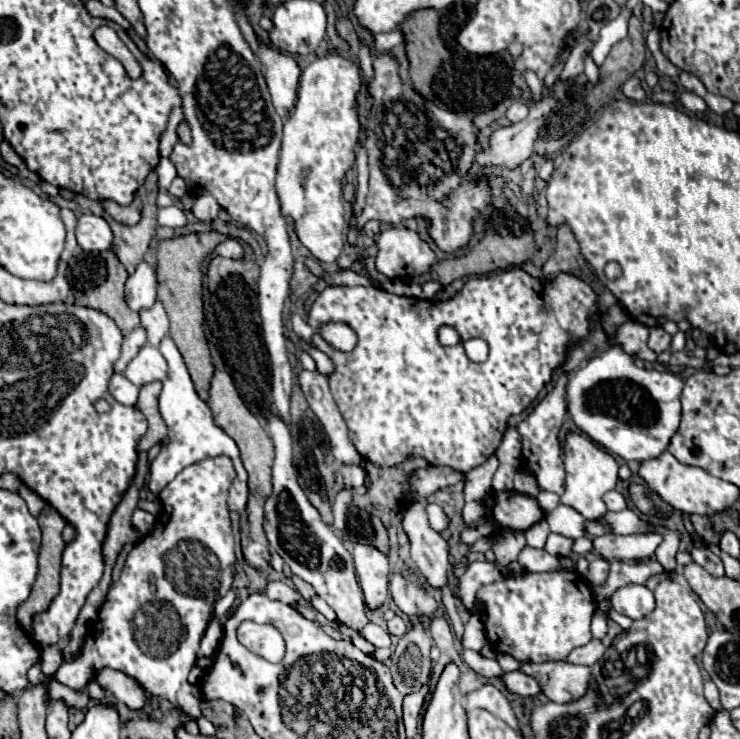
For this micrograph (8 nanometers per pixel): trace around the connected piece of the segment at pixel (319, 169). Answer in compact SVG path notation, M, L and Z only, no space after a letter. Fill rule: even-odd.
M327 52L323 58L311 62L299 82L299 96L295 104L295 114L285 124L283 132L283 148L279 158L279 174L277 174L277 194L281 200L281 212L295 218L295 230L305 248L321 260L321 262L335 262L343 248L343 224L345 224L345 210L343 210L343 180L347 170L355 162L355 146L359 140L359 114L357 114L357 94L361 90L361 74L359 66L351 60L345 60L339 52ZM297 176L303 180L303 192L297 192Z

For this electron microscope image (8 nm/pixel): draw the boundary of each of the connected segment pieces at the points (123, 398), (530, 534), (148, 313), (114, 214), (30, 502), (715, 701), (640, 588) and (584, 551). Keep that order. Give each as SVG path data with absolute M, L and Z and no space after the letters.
M113 374L109 382L109 392L119 404L125 404L125 406L135 406L139 396L139 388L131 384L123 374Z
M545 520L537 522L535 526L531 526L531 528L525 532L527 546L531 546L531 548L543 548L545 542L547 542L547 536L549 536L549 526L547 526Z
M157 300L153 308L149 310L141 310L141 326L145 328L147 332L147 340L151 346L159 346L159 342L169 336L169 320L167 320L167 314L161 306L161 302Z
M135 196L135 200L131 202L131 206L119 206L111 200L105 200L103 202L103 208L105 212L119 224L127 224L127 226L133 226L139 222L141 218L141 198Z
M21 486L21 488L19 488L19 496L27 502L27 506L29 506L31 514L33 514L33 516L39 516L41 508L45 506L45 502L43 502L43 500L33 492L33 490L29 490L27 486Z
M705 680L705 700L711 704L713 710L721 710L721 702L719 702L719 690L711 680Z
M627 584L615 590L615 594L611 596L611 606L631 620L639 620L655 608L655 598L653 592L643 584Z
M587 536L577 538L577 540L575 540L575 544L573 544L573 552L581 554L581 556L591 554L591 552L593 552L593 542L591 542L591 538L587 538Z

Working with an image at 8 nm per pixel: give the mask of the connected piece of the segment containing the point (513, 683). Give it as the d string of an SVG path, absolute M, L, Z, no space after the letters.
M505 672L503 674L503 684L509 692L519 694L519 696L535 696L539 694L539 684L535 682L535 678L523 674L523 672Z

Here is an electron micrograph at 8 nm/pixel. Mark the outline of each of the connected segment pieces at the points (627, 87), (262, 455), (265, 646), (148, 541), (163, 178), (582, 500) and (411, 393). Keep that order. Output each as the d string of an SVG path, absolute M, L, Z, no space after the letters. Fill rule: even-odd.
M631 76L625 84L623 84L623 94L631 100L637 100L637 102L643 102L645 100L645 90L641 86L641 80L637 76Z
M219 366L219 370L215 370L213 380L211 380L211 390L209 390L209 406L213 412L213 420L215 424L219 424L239 446L241 450L241 460L243 466L249 474L249 502L247 502L247 522L249 522L249 532L251 538L261 542L261 544L269 544L263 532L263 504L271 494L271 464L273 464L273 442L271 436L265 432L265 428L257 422L257 418L249 412L249 408L245 406L245 402L241 400L231 376L223 370L223 366Z
M243 622L237 630L237 638L247 650L251 650L253 654L259 654L261 658L267 658L269 662L283 660L285 642L279 630L275 630L275 626Z
M215 456L187 466L161 490L159 498L163 510L157 516L155 528L129 552L119 580L107 592L107 600L99 610L95 626L85 636L79 656L65 660L57 670L57 680L61 684L73 690L83 690L83 686L87 686L87 682L91 682L99 670L113 668L135 678L151 696L169 700L181 714L191 718L201 716L199 700L191 694L187 674L197 660L199 642L215 614L217 598L223 598L233 584L235 540L227 510L227 492L233 478L233 462L227 456ZM167 558L171 558L169 562L177 562L175 582L167 574Z
M161 158L161 162L159 162L159 166L155 168L155 172L159 174L159 188L161 188L161 190L167 190L169 184L173 182L173 178L177 176L177 170L175 170L175 166L171 164L169 158Z
M579 434L567 436L567 442L563 446L563 456L565 456L563 462L565 462L567 478L565 478L565 494L561 496L561 504L573 506L589 520L601 520L603 514L607 514L603 494L607 494L609 490L615 490L619 480L617 478L619 466L615 458L607 450L601 450L599 446L595 446L587 436L579 436Z
M507 268L507 270L499 270L499 272L489 272L487 276L475 276L471 278L453 298L445 300L445 302L433 302L433 300L421 300L421 298L407 298L407 296L397 296L397 294L391 294L391 292L385 292L381 288L375 288L375 286L327 286L317 298L315 302L311 304L311 310L309 310L309 318L307 318L307 324L311 328L317 328L319 324L323 322L329 322L329 320L341 320L345 324L349 324L357 336L359 336L359 342L357 346L351 350L351 352L339 352L339 350L333 350L327 342L323 342L323 338L319 334L313 334L311 338L311 344L317 346L321 352L325 352L333 364L335 364L335 370L329 374L329 380L331 380L331 392L333 392L333 398L341 410L341 416L345 418L347 422L347 428L349 428L349 438L353 442L353 446L357 448L357 452L377 464L377 466L399 466L403 464L407 458L411 456L421 456L425 458L429 464L433 466L441 466L441 464L447 464L455 470L473 470L475 466L483 464L499 446L501 438L503 438L503 432L507 428L507 418L509 416L515 416L515 414L521 414L535 398L537 394L551 382L551 376L553 376L553 370L557 370L559 366L563 366L571 346L583 342L587 336L589 336L589 330L591 330L591 318L599 312L599 298L595 294L595 290L579 280L577 276L573 274L557 274L553 280L537 280L533 276L529 276L525 270L521 268ZM441 326L453 326L459 336L461 336L461 342L455 344L455 346L443 346L437 338L437 332ZM469 338L483 338L487 340L489 344L489 358L487 362L483 364L475 364L467 358L465 354L465 348L463 348L463 342L469 340Z

